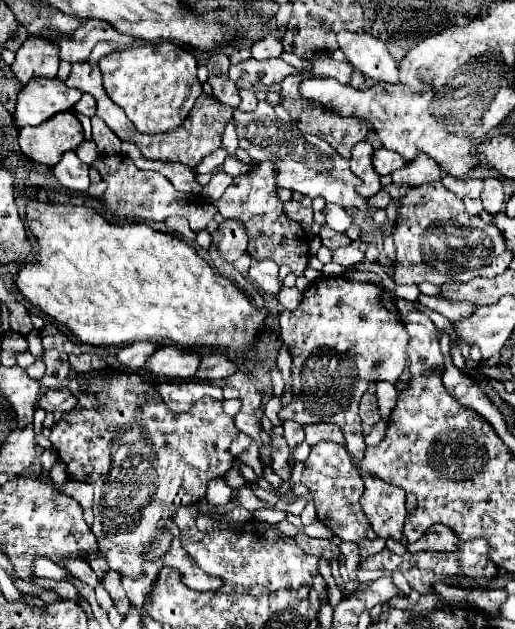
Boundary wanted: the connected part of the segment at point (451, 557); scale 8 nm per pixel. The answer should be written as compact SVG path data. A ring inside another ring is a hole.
M485 540L461 542L457 552L415 552L415 554L407 552L403 556L397 556L385 548L381 554L365 558L361 562L361 568L365 568L365 570L399 570L405 574L411 588L419 590L421 594L427 594L431 582L441 580L441 576L445 576L445 574L463 574L467 578L467 586L479 588L479 586L493 586L493 578L497 576L497 570L499 570L489 560L487 552L489 552L489 546Z

